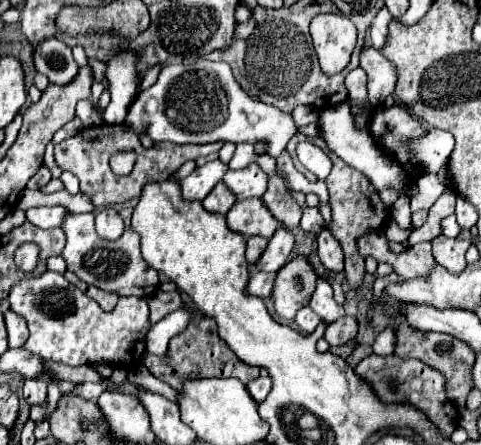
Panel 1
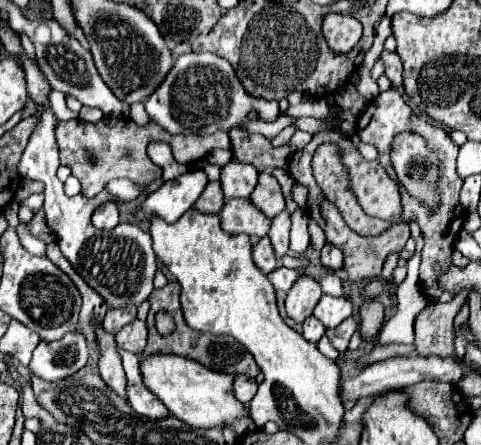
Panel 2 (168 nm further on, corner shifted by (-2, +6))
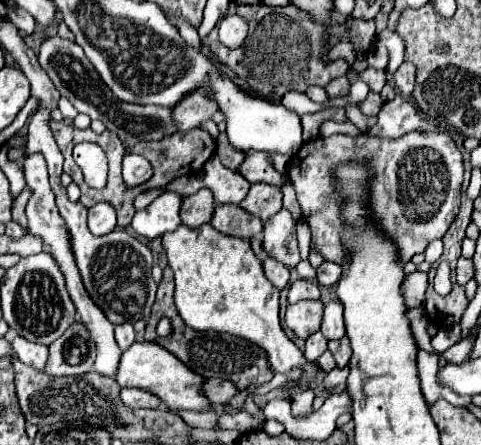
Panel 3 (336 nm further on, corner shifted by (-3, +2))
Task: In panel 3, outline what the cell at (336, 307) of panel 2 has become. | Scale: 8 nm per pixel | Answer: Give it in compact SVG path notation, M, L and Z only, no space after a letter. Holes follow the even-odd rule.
M341 302L325 304L321 332L327 340L339 340L345 334L345 320L343 320L343 304Z

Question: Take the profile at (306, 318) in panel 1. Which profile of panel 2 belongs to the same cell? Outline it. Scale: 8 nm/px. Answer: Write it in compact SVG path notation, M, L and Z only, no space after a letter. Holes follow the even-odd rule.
M310 316L304 324L304 332L302 332L302 336L308 340L308 342L318 342L322 336L324 336L324 332L326 332L326 328L322 328L322 324L314 318L314 316Z

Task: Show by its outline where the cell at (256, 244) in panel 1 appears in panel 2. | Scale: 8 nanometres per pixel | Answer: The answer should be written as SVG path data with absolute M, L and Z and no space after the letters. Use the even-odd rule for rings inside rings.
M264 236L256 246L254 246L254 262L256 266L268 274L268 272L274 272L274 268L278 268L278 258L272 250L272 244L268 240L268 236Z

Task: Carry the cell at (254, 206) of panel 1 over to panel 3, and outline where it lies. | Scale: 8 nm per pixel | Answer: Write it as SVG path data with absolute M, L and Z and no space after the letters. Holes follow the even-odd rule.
M225 204L217 206L211 218L213 228L217 228L223 234L237 236L237 238L255 238L263 232L263 222L243 210L239 204Z

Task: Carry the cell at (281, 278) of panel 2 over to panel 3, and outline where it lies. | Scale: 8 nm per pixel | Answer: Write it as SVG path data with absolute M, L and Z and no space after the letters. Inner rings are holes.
M295 280L291 286L289 286L289 304L295 304L299 300L311 300L311 298L319 298L319 288L317 284L309 282L309 280Z

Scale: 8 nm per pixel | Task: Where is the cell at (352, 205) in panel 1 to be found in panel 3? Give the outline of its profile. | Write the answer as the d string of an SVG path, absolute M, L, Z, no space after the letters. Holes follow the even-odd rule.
M409 132L397 140L389 140L389 138L379 140L379 138L373 138L369 134L359 134L357 138L345 136L345 134L333 134L329 138L319 136L311 142L305 142L301 146L301 150L291 158L289 178L295 186L297 202L301 204L303 218L311 228L315 246L323 254L325 260L337 262L343 268L347 268L347 264L349 264L349 254L347 254L349 250L343 246L343 236L347 232L347 226L341 220L343 204L341 204L341 198L337 192L337 180L335 180L335 168L343 166L347 162L369 164L369 168L373 172L373 176L369 178L369 184L371 184L369 208L373 210L371 216L373 216L375 224L379 224L379 228L383 228L383 234L391 242L395 242L401 262L409 262L413 258L413 254L423 252L431 240L441 238L447 232L453 218L457 216L461 180L463 180L463 160L461 160L461 152L457 150L457 146L449 134L443 134L443 132Z

